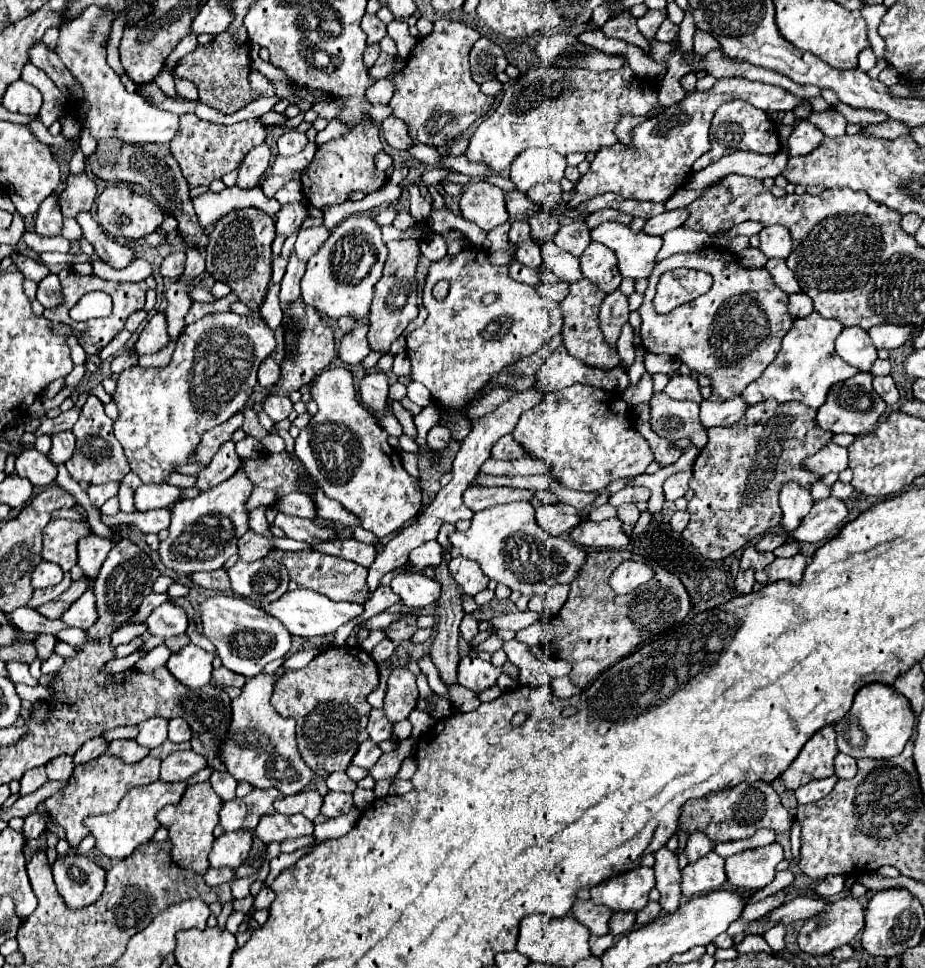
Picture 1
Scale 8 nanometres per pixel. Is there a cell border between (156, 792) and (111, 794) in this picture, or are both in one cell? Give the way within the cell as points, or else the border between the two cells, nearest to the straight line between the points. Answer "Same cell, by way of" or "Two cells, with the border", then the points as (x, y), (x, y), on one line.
Two cells, with the border (90, 833), (88, 827), (84, 824), (84, 820), (87, 817), (112, 813), (117, 809), (121, 799), (131, 789), (150, 785), (160, 780)

